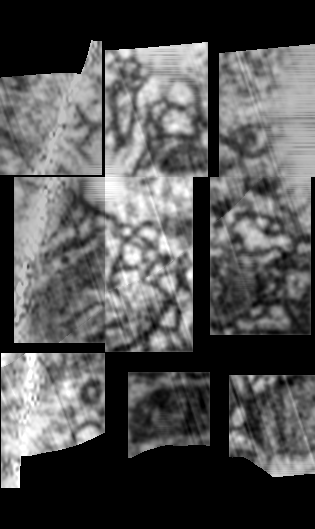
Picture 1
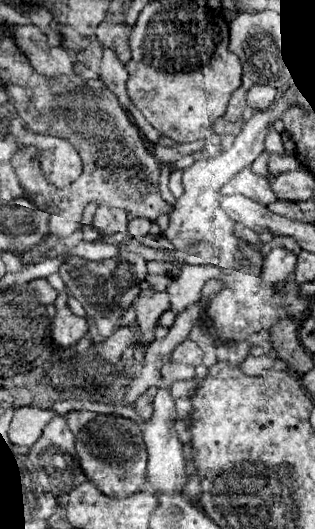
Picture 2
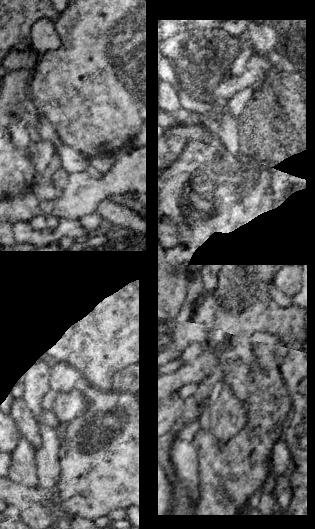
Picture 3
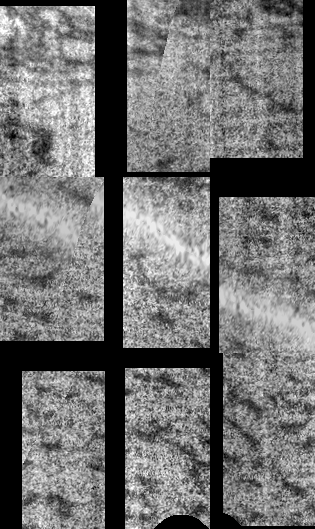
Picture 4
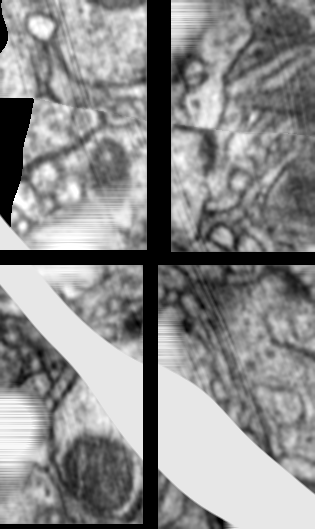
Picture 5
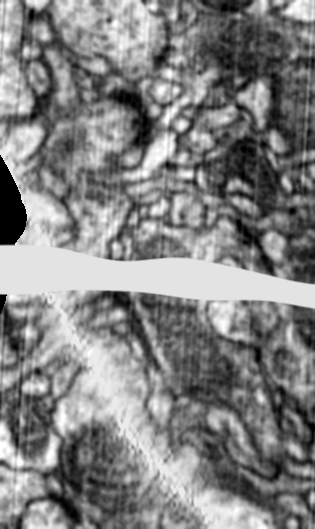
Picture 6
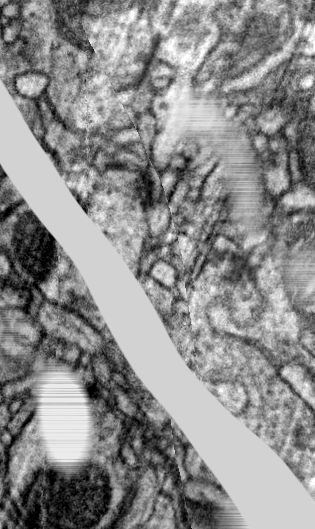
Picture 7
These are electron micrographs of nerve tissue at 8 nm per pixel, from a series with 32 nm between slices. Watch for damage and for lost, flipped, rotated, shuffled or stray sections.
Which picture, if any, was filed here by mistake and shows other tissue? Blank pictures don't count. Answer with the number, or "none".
4

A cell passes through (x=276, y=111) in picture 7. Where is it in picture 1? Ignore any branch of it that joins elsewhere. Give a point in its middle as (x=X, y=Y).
(x=296, y=283)

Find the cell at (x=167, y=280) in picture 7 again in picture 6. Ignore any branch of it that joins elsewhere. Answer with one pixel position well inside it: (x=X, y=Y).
(x=161, y=209)

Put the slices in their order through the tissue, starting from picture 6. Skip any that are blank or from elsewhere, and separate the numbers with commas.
6, 2, 1, 3, 5, 7

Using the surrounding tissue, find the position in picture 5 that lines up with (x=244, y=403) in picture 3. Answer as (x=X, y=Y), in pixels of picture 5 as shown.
(x=283, y=388)

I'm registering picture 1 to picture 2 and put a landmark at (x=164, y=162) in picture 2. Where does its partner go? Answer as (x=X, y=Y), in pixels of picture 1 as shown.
(x=96, y=222)

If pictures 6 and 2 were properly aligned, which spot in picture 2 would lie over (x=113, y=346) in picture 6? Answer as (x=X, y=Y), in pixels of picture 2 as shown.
(x=168, y=127)

